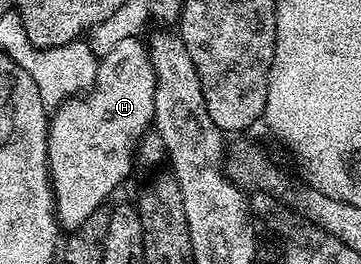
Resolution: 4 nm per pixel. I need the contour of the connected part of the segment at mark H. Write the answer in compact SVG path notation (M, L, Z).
M135 37L118 42L116 49L99 58L96 81L89 91L66 100L49 116L50 186L54 189L54 209L58 212L58 225L63 232L71 233L83 225L135 170L138 143L151 130L156 105L156 73L152 69L149 46L142 41Z

